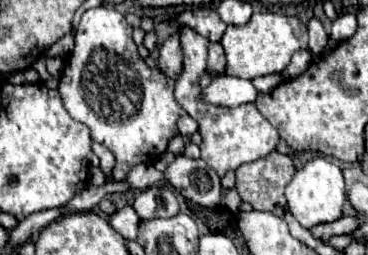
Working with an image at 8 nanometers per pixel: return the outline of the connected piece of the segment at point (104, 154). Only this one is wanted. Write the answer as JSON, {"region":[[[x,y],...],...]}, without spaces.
{"region":[[[93,143],[93,153],[101,159],[101,169],[103,169],[103,173],[109,175],[111,169],[113,169],[113,165],[115,165],[115,157],[113,157],[113,153],[111,153],[107,147],[99,145],[99,143]]]}

